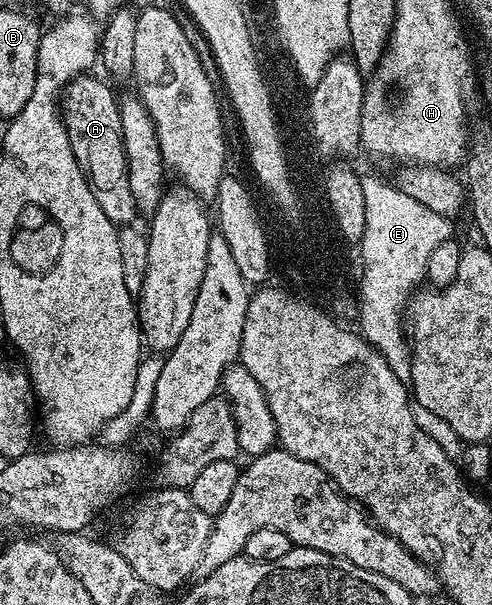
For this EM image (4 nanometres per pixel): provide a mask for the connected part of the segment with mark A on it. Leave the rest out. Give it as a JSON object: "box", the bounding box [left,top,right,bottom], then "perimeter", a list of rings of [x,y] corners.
{"box":[59,75,139,227],"perimeter":[[[78,75],[65,86],[59,108],[73,154],[77,156],[95,199],[99,199],[99,207],[103,207],[103,215],[107,215],[115,226],[129,227],[136,222],[133,220],[138,220],[139,214],[135,198],[131,196],[131,183],[125,178],[127,159],[119,119],[119,97],[103,82],[89,76],[93,75]]]}

